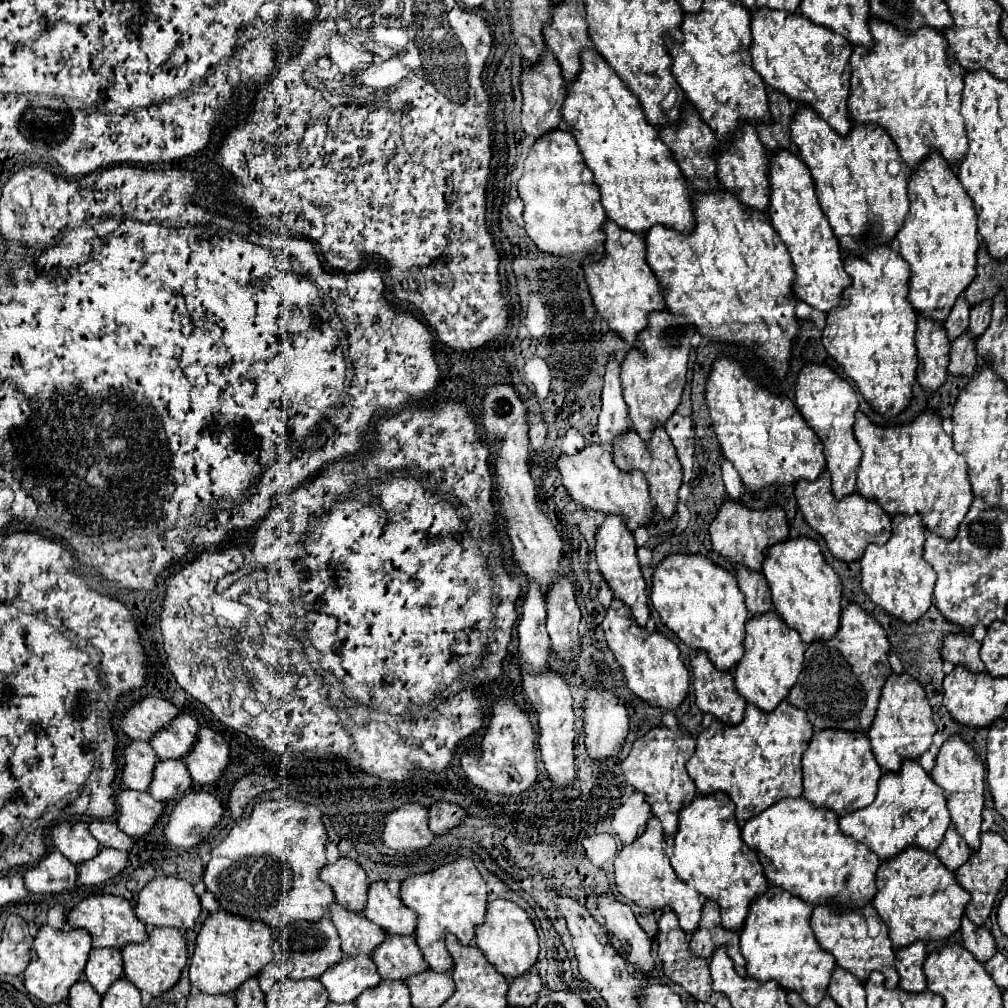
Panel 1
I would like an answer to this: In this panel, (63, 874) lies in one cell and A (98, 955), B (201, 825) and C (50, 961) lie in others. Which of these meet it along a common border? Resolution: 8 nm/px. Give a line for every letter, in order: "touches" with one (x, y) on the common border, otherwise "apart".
A: apart
B: apart
C: apart

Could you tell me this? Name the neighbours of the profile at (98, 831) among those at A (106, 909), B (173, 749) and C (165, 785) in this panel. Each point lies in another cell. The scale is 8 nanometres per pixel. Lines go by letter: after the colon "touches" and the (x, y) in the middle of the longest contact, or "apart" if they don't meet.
A: apart
B: apart
C: apart

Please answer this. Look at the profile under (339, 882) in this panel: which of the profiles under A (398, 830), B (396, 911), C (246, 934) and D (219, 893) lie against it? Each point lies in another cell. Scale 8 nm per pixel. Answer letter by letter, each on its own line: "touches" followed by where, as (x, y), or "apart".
A: apart
B: touches (366, 897)
C: apart
D: touches (327, 883)

